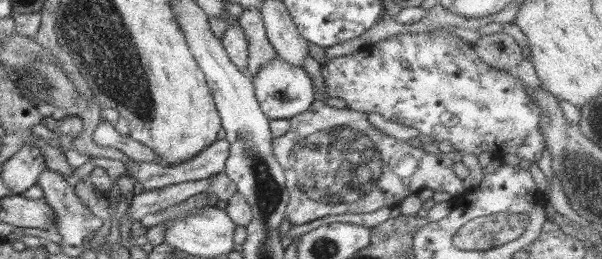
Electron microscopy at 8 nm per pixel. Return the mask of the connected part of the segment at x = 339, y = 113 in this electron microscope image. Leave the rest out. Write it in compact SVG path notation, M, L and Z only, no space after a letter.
M316 98L310 108L289 119L290 131L273 138L273 153L285 170L286 192L289 192L289 205L286 217L293 225L306 224L317 218L331 214L366 214L382 207L396 207L407 196L418 195L424 188L448 192L457 200L466 191L452 166L462 160L460 151L442 152L436 156L425 152L417 143L396 140L373 127L368 114L362 111L332 107Z

